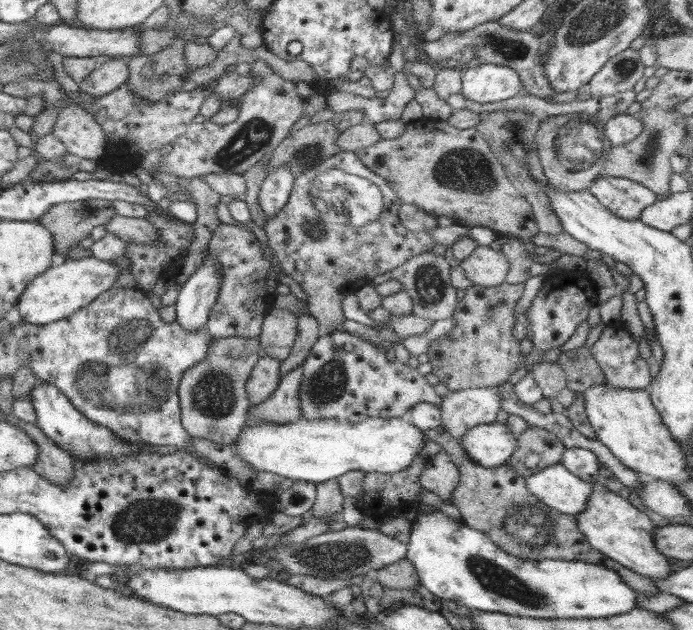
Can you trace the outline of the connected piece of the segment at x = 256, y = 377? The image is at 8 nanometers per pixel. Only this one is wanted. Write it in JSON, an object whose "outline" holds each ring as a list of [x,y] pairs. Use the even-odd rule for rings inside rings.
{"outline":[[[270,356],[260,357],[246,384],[246,394],[252,406],[264,402],[281,382],[281,361]]]}

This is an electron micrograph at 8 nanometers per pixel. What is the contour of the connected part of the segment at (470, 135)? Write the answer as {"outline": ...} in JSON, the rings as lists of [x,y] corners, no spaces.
{"outline":[[[425,118],[407,123],[405,127],[400,138],[380,139],[372,146],[355,151],[368,170],[389,182],[400,202],[415,204],[436,217],[448,216],[458,225],[485,226],[502,235],[512,235],[522,242],[530,241],[539,233],[532,205],[514,188],[503,166],[476,127],[459,129],[444,120]]]}

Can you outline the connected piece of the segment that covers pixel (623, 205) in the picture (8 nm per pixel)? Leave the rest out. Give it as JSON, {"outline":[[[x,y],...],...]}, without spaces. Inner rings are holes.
{"outline":[[[598,176],[588,189],[611,213],[630,220],[638,219],[642,209],[660,198],[643,184],[627,178]]]}

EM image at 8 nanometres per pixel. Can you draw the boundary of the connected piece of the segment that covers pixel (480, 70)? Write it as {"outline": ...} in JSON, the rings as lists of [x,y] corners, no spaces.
{"outline":[[[481,63],[462,71],[461,92],[466,99],[486,104],[512,98],[523,86],[515,70],[503,64]]]}

